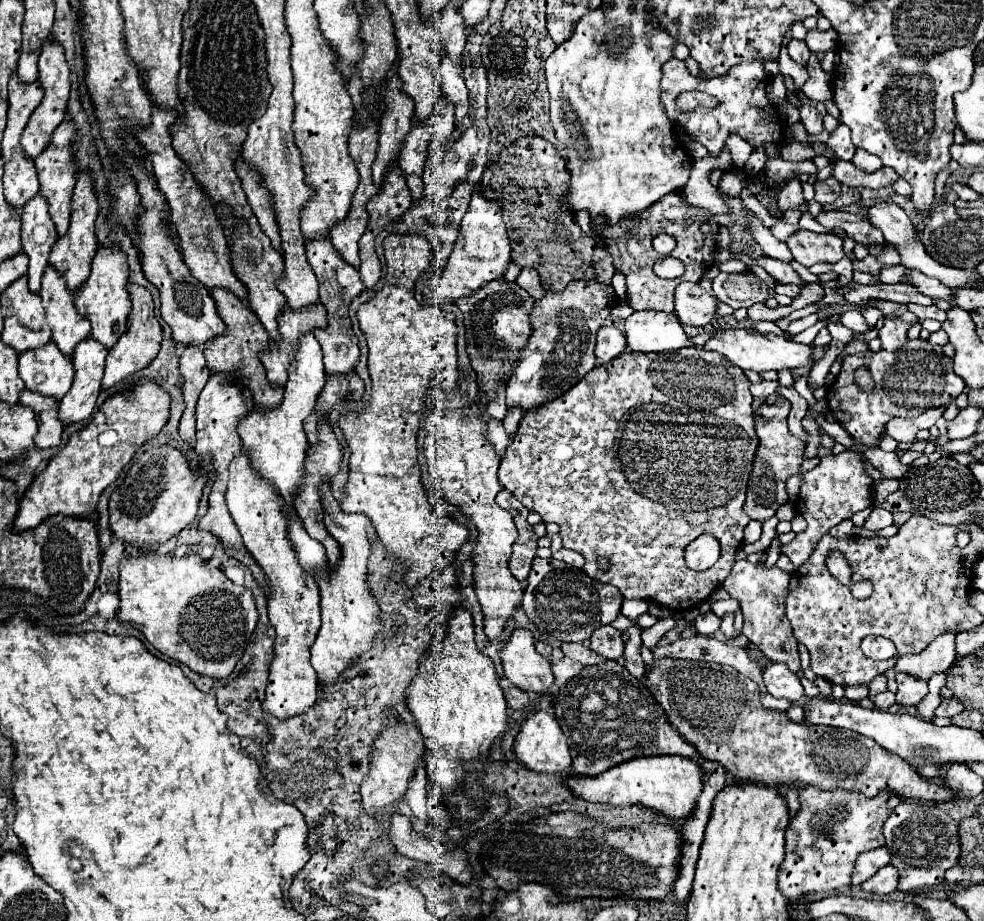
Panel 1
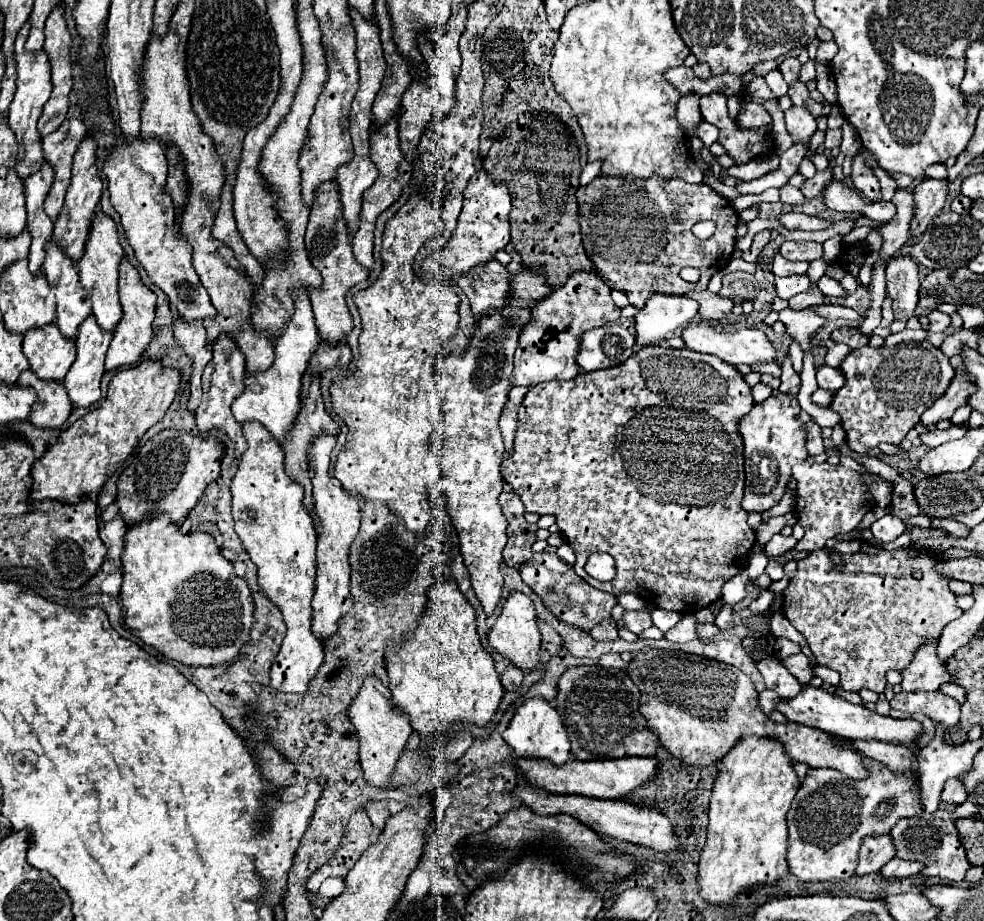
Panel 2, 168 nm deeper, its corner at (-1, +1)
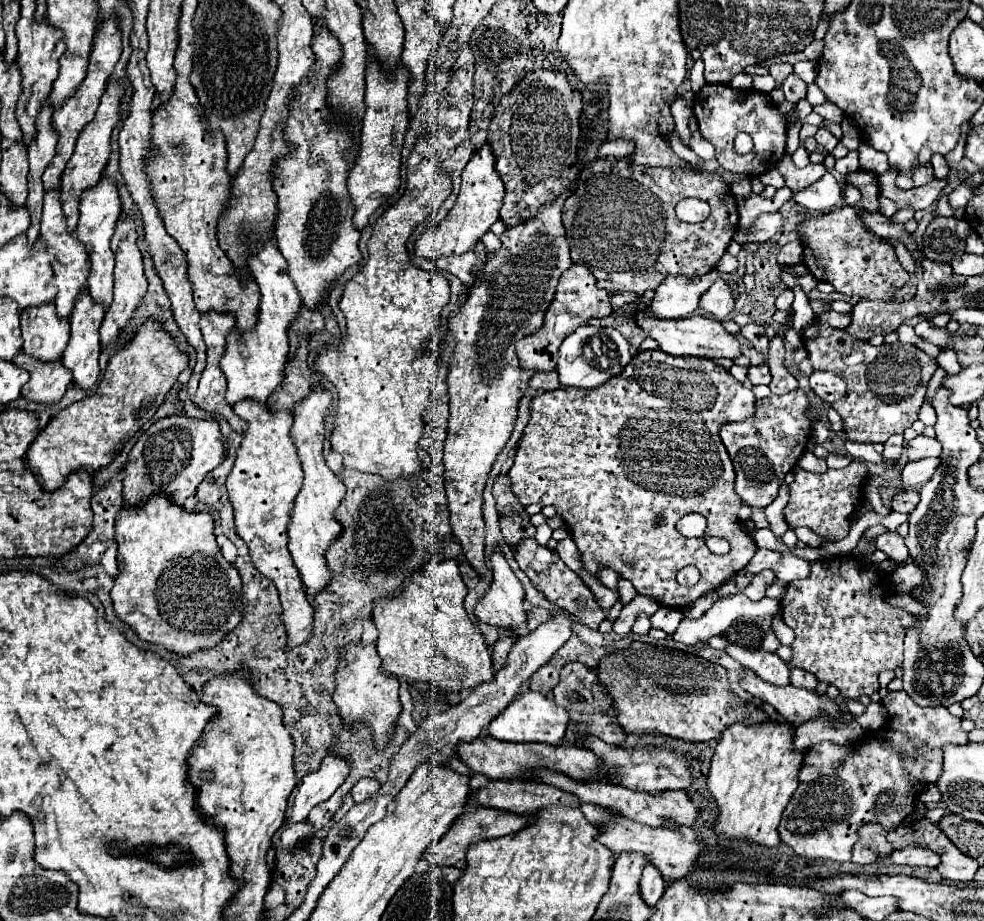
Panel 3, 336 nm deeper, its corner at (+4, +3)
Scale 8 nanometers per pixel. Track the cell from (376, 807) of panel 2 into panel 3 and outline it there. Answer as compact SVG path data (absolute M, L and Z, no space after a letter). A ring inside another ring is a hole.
M362 778L362 780L358 780L358 782L352 786L350 794L352 794L354 802L364 802L370 794L374 794L374 792L378 790L378 786L380 786L378 780L374 780L374 778Z

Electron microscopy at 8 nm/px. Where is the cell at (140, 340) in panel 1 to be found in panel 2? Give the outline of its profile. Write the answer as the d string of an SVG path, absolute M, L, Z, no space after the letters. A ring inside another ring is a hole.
M123 260L123 264L119 266L119 296L121 296L121 306L123 306L123 318L117 324L111 346L107 350L107 360L105 360L107 372L135 364L141 358L141 354L145 352L145 348L151 344L151 336L153 336L157 296L155 296L155 292L151 292L147 286L141 284L137 270L133 270L133 266L127 260Z

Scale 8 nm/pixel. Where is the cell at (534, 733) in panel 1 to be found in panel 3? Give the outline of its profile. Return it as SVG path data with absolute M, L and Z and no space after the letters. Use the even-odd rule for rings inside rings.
M526 692L518 696L514 702L510 702L488 726L486 732L496 740L506 742L544 742L558 746L562 742L562 736L566 732L568 714L560 706L556 706L552 700L544 698L538 692Z

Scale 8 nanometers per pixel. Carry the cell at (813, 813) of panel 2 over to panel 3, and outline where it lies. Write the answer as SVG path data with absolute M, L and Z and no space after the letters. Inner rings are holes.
M904 690L888 692L882 704L890 716L880 730L864 734L862 740L846 746L820 742L806 754L804 766L800 770L800 786L790 798L790 804L786 806L778 824L782 842L792 846L796 854L806 858L830 858L836 862L848 862L852 858L852 846L858 842L858 830L868 822L876 822L884 830L898 828L902 820L914 812L916 796L922 792L922 788L938 780L938 774L942 772L942 746L968 742L968 734L962 730L960 718L952 716L944 706L920 708ZM880 804L896 808L878 810Z

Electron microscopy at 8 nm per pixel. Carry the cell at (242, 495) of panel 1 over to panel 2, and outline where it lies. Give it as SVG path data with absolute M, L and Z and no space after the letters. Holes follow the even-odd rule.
M245 424L243 436L247 440L247 450L231 480L235 532L241 538L245 552L259 568L259 586L281 610L287 624L281 650L271 666L271 688L277 692L305 694L315 672L323 664L323 646L311 632L311 600L317 578L317 534L313 518L303 506L301 484L295 484L285 474L283 448L271 440L269 432L261 424Z

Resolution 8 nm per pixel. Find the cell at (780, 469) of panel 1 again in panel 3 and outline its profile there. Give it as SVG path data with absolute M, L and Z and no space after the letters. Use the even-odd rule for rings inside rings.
M798 388L798 390L792 390L784 396L772 394L764 400L758 400L754 416L746 418L742 422L724 424L720 428L720 440L726 446L726 450L732 458L734 470L736 470L736 494L750 508L766 508L776 498L778 486L782 484L784 476L796 466L798 458L806 452L806 446L808 446L808 440L810 440L810 426L812 426L812 420L808 418L808 410L810 410L810 404L808 404L806 392Z

